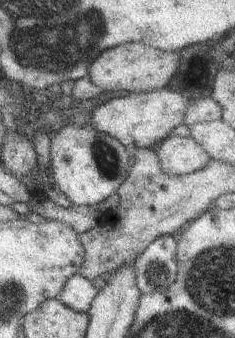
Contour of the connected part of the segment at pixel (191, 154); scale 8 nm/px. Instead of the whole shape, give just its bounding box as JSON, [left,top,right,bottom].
[156,132,213,175]

